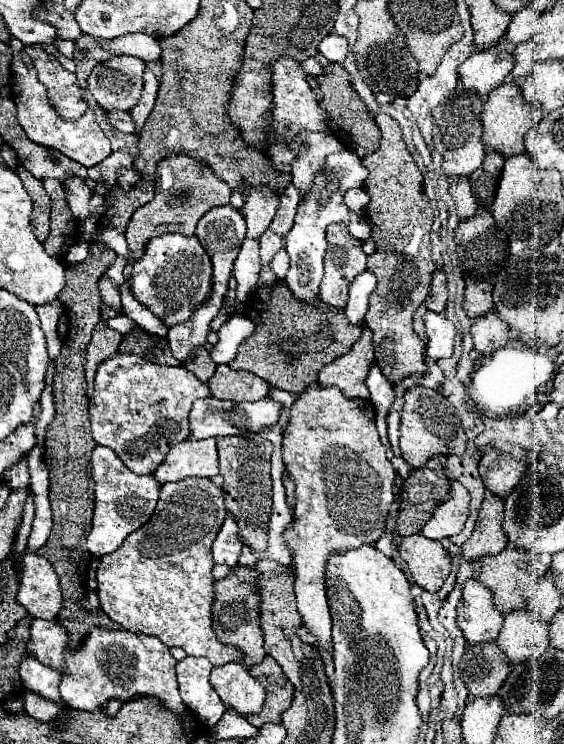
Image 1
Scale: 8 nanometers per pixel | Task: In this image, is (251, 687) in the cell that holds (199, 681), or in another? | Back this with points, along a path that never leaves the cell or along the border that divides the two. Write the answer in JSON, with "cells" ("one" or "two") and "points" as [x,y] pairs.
{"cells":"two","points":[[212,667],[209,678],[210,685],[213,687],[213,690],[218,694],[218,697],[221,699],[222,705],[226,709]]}

